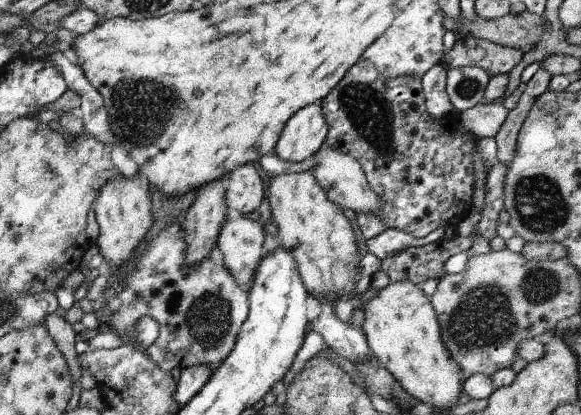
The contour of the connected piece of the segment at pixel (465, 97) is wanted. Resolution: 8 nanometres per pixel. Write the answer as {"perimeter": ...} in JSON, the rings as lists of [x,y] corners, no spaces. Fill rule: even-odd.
{"perimeter":[[[478,66],[449,68],[446,93],[454,110],[463,112],[483,103],[489,79],[489,73]]]}

